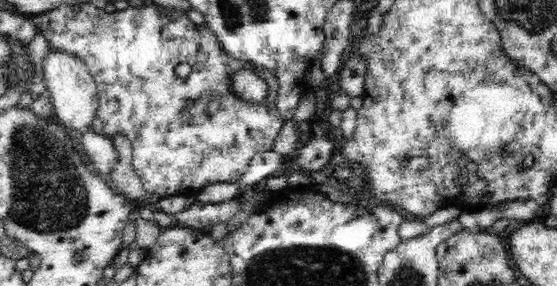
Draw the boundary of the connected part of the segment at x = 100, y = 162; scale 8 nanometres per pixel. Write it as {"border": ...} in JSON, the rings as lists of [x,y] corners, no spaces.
{"border":[[[89,129],[82,134],[81,143],[95,173],[106,178],[114,171],[119,157],[110,136],[102,136]]]}

